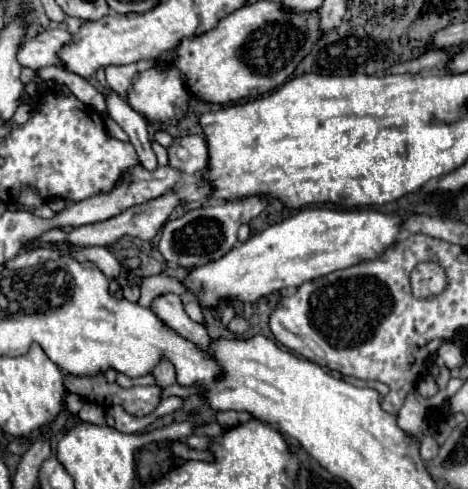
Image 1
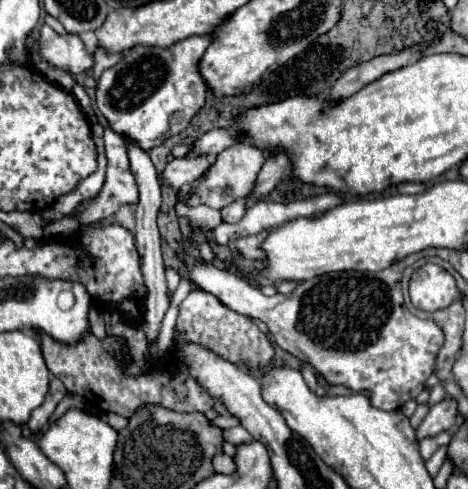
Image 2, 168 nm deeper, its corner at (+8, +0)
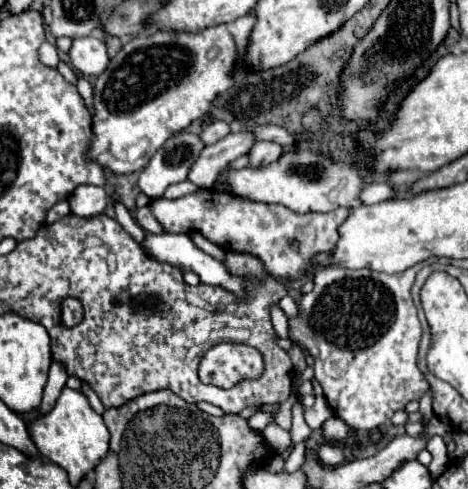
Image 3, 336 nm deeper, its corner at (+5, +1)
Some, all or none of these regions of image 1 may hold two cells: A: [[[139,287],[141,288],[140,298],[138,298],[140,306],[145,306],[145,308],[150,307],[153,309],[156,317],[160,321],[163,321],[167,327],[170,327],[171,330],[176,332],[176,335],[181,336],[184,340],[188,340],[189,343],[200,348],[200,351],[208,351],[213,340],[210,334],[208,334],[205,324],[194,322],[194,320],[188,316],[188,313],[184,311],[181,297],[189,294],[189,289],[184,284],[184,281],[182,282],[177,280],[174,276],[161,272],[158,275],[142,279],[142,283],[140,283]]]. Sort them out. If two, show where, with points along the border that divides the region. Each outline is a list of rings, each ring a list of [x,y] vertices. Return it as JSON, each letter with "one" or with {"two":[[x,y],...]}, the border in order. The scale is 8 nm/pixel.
{"A":{"two":[[180,297],[173,292],[162,293],[153,301],[151,307]]}}

